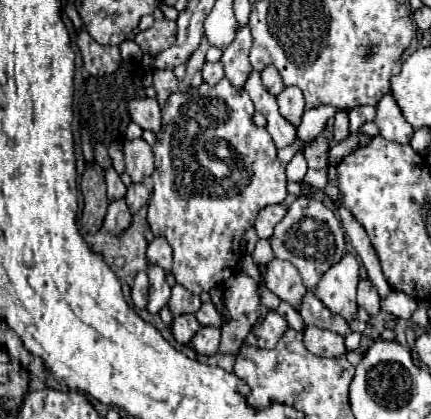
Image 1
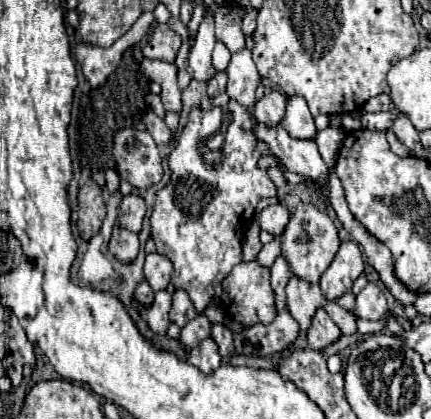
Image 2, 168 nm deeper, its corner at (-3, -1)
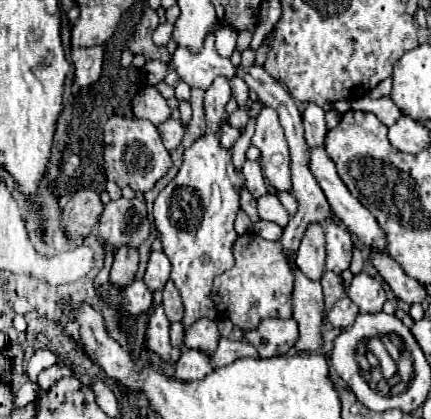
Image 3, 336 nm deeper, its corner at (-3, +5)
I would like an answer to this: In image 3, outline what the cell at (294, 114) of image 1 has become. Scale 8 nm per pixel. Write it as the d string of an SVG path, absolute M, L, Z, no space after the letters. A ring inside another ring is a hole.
M308 103L308 107L302 113L302 123L304 123L304 137L310 147L314 145L324 145L326 139L326 121L324 121L324 111L320 105Z

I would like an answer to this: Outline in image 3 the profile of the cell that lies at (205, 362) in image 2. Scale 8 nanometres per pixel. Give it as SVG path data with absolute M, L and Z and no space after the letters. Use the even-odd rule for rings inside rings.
M184 349L176 363L174 377L182 379L182 381L192 381L192 379L202 379L210 371L212 371L210 355L206 355L204 351L198 351L198 349Z

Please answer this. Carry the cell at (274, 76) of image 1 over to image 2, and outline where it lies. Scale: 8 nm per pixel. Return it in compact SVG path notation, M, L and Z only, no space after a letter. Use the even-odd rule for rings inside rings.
M270 91L266 93L260 101L256 101L254 107L254 117L264 123L266 127L274 127L282 123L282 115L284 115L284 97L278 91Z

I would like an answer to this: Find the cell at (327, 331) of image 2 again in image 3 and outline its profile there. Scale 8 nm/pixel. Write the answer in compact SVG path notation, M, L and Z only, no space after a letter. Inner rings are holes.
M326 271L326 273L322 275L320 283L322 283L322 287L324 287L324 303L326 303L326 307L324 307L324 323L326 323L328 311L332 309L334 301L338 301L342 295L346 295L346 289L344 289L344 285L342 285L342 277L340 277L340 275L334 275L334 273L330 273L330 271Z

